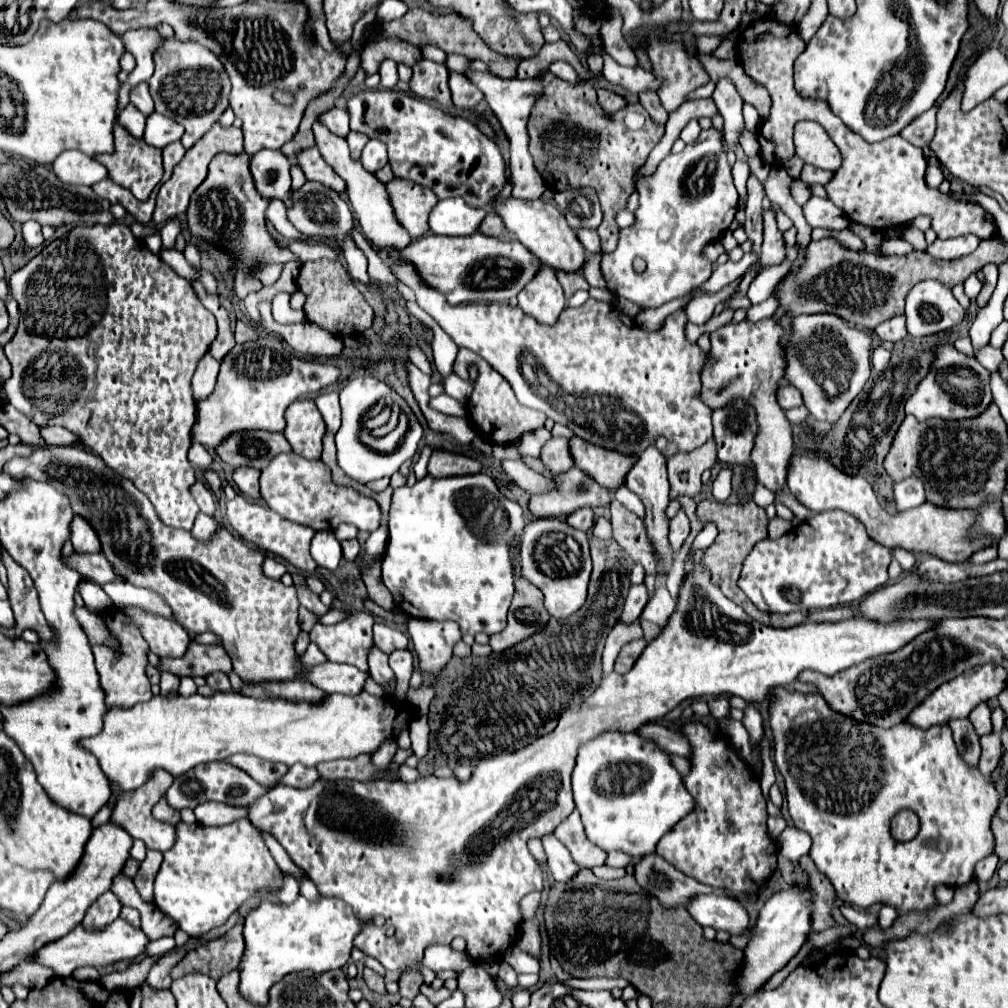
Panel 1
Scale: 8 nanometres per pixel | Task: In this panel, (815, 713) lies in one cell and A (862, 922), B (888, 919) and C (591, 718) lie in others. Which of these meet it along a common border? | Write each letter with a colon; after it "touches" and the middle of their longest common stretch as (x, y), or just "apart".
A: touches (861, 908)
B: touches (892, 907)
C: touches (774, 687)

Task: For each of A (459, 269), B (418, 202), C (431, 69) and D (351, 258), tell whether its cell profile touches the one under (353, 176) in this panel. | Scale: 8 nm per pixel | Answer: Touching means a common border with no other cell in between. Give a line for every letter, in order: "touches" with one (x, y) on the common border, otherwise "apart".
A: touches (401, 248)
B: touches (394, 214)
C: apart
D: touches (351, 209)

